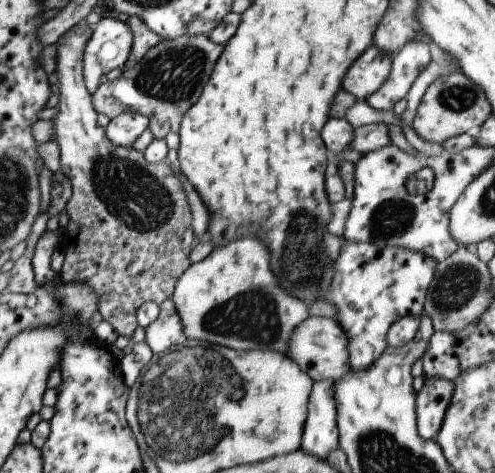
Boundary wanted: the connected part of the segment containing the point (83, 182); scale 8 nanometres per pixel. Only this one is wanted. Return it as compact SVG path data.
M86 21L80 22L66 32L62 34L62 38L57 40L58 53L56 58L56 76L58 76L58 83L55 87L55 91L59 94L59 103L57 104L58 112L54 116L54 141L58 142L60 146L60 166L62 172L69 178L69 184L71 186L71 196L65 206L66 212L68 212L69 223L65 226L63 231L63 238L60 239L60 248L64 251L65 261L61 271L58 273L62 282L82 282L86 286L90 286L96 294L98 294L98 311L102 315L103 320L106 320L108 324L116 329L119 335L126 336L126 338L132 339L134 330L136 330L137 312L140 306L145 305L147 302L161 303L173 296L173 292L178 282L178 279L184 274L184 271L191 265L190 264L190 252L198 245L202 239L194 236L194 230L192 226L192 212L190 212L190 204L188 204L188 196L184 192L184 186L182 182L178 180L178 176L172 172L175 168L166 161L159 163L149 163L143 152L135 150L133 147L119 147L114 146L108 138L106 138L105 129L98 124L97 112L94 110L92 97L83 79L82 73L82 58L86 43L90 40L93 34L93 26L86 23Z

